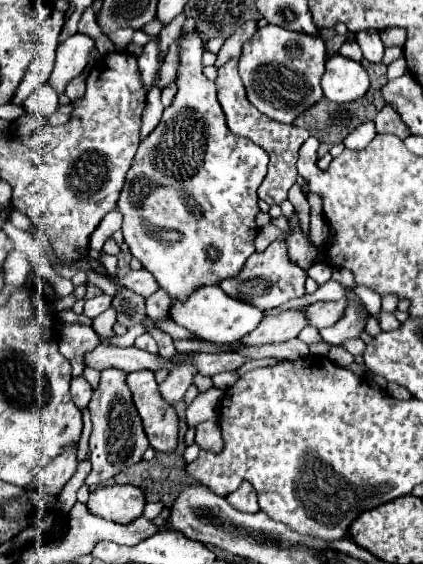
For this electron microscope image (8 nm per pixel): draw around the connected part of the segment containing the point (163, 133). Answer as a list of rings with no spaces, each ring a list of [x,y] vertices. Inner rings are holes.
[[[188,31],[188,33],[180,33],[178,37],[178,47],[180,47],[180,65],[178,65],[178,73],[176,73],[176,87],[178,93],[172,101],[170,107],[164,109],[162,121],[158,123],[158,127],[140,143],[138,153],[134,157],[134,165],[130,167],[130,173],[126,173],[126,185],[120,193],[118,199],[118,209],[124,215],[124,223],[122,223],[122,231],[124,231],[124,241],[130,247],[130,253],[142,263],[144,269],[148,269],[154,279],[158,281],[160,289],[164,289],[170,299],[178,299],[178,301],[186,301],[186,297],[190,297],[190,293],[194,293],[194,289],[200,289],[202,285],[220,285],[224,279],[230,279],[234,275],[238,275],[246,263],[246,259],[256,251],[254,249],[254,239],[258,233],[258,227],[254,223],[256,215],[258,215],[258,187],[262,183],[262,179],[266,177],[266,165],[268,165],[268,155],[264,149],[260,149],[258,145],[254,145],[250,139],[238,137],[234,135],[228,125],[226,125],[226,117],[222,113],[222,107],[216,99],[216,85],[212,81],[206,79],[206,75],[202,73],[202,39],[196,31]],[[188,201],[194,203],[194,207],[188,207]]]

